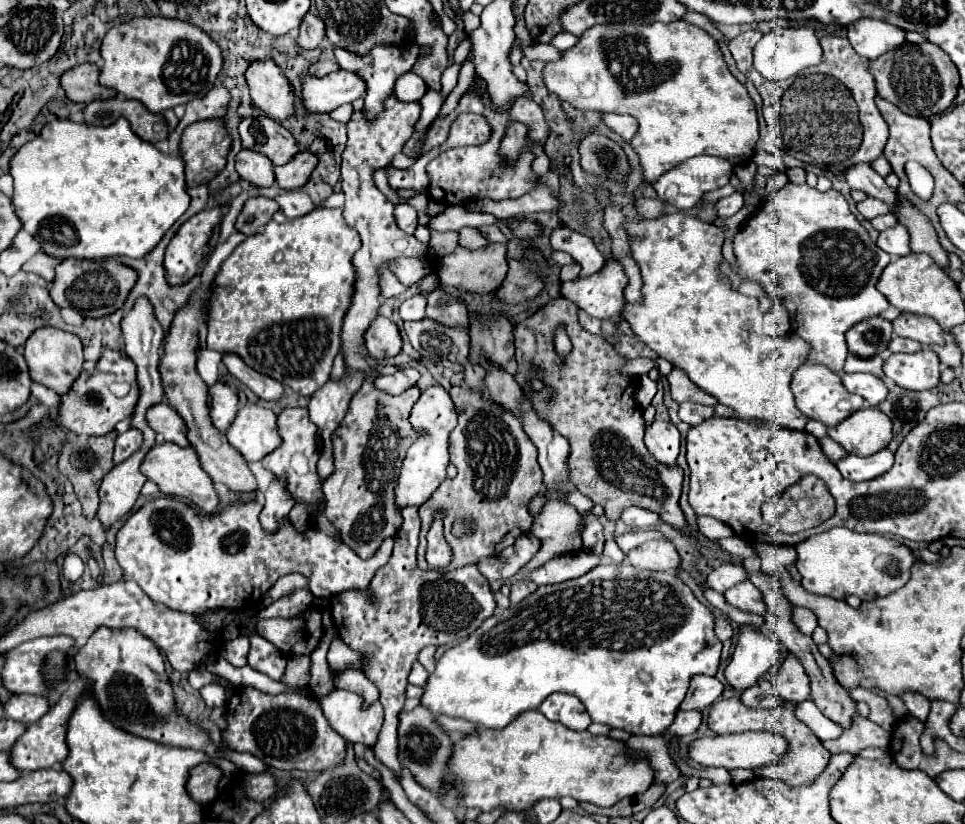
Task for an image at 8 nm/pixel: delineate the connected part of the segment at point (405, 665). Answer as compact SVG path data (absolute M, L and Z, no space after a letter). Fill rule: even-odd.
M404 508L402 516L404 524L394 536L392 558L374 574L368 590L346 590L330 598L332 624L336 632L348 648L362 656L362 670L380 692L384 724L382 732L378 734L378 744L374 746L374 756L394 772L396 780L402 778L402 766L396 758L398 714L406 702L406 678L418 658L418 652L428 644L442 646L448 642L466 640L496 608L490 586L474 564L458 570L420 570L416 564L418 534L422 524L418 508ZM460 604L482 616L460 616Z

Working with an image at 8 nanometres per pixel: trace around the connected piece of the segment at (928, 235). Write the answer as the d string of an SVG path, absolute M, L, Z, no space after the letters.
M900 198L900 206L896 210L900 224L904 224L910 232L910 248L912 252L926 252L930 254L944 270L948 270L948 254L938 244L936 232L928 218L920 214L906 198Z

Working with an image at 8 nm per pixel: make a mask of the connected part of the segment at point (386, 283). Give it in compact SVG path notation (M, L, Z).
M390 270L382 272L382 296L392 298L392 296L400 296L408 290L408 286L404 286Z

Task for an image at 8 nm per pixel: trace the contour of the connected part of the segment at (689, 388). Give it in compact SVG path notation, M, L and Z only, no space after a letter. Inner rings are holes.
M674 368L672 374L668 376L668 382L670 382L670 392L672 392L672 398L682 404L682 402L698 402L698 404L706 404L706 406L716 406L718 400L714 396L710 396L708 392L700 390L696 384L692 384L692 380L680 370L680 368Z

